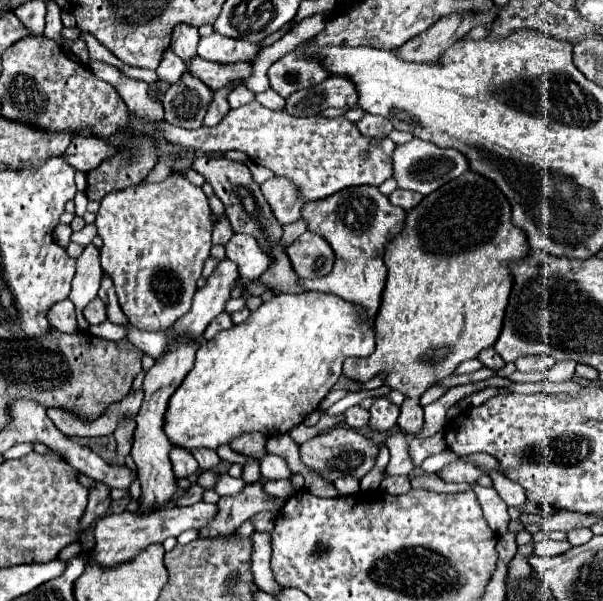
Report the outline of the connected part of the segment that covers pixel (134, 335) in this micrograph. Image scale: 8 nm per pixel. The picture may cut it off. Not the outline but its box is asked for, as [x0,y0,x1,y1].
[122,324,164,358]

